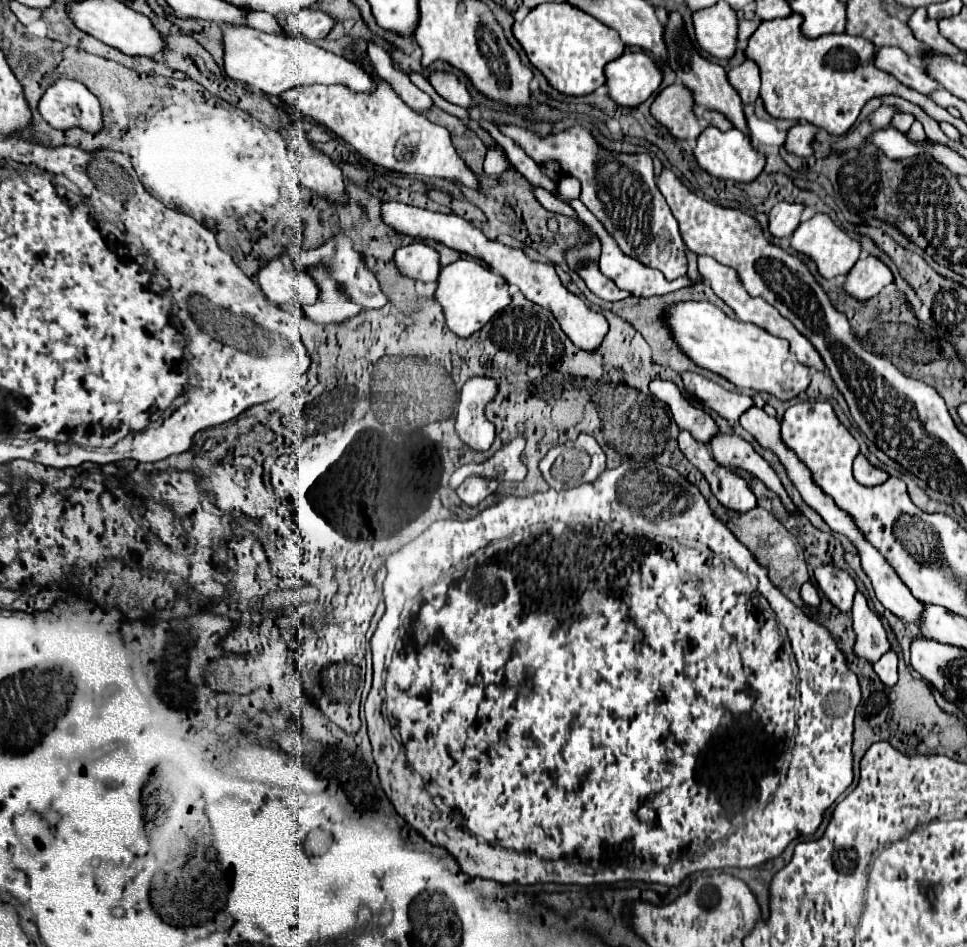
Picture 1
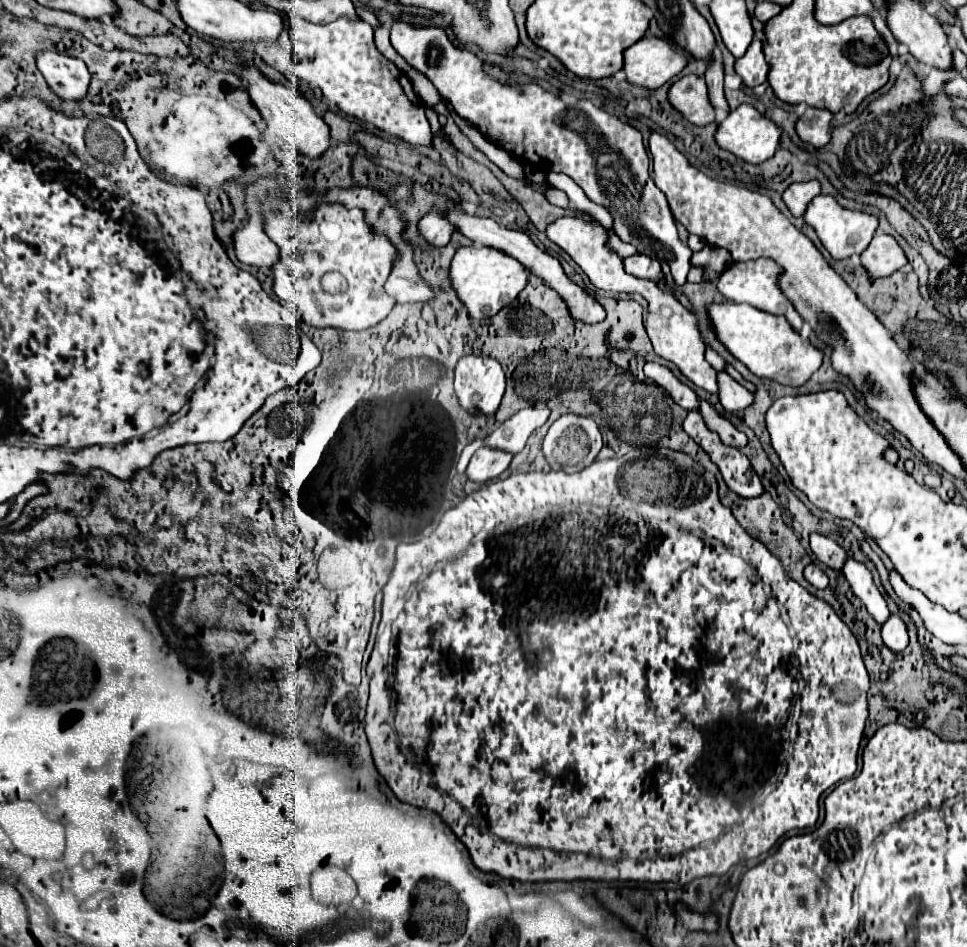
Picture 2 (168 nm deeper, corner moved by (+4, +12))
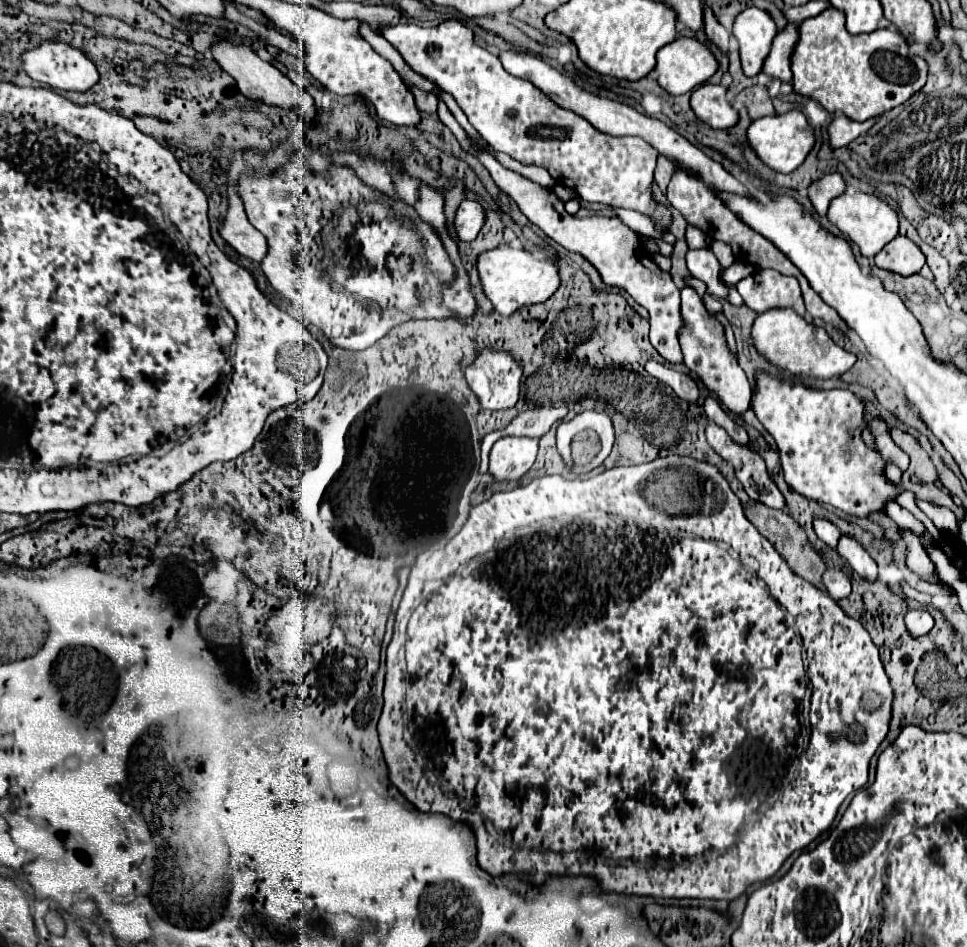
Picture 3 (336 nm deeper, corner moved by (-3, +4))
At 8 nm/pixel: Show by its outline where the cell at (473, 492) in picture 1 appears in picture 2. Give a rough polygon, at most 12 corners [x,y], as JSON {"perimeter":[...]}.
{"perimeter":[[481,448],[465,474],[471,482],[491,482],[513,456]]}

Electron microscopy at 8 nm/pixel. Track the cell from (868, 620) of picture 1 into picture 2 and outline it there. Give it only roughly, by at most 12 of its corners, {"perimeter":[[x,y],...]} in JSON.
{"perimeter":[[849,558],[843,566],[853,594],[881,626],[891,616],[871,572]]}

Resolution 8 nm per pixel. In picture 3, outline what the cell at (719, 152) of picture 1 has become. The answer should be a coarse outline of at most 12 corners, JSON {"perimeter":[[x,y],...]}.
{"perimeter":[[804,112],[754,120],[748,142],[766,166],[794,172],[816,144]]}

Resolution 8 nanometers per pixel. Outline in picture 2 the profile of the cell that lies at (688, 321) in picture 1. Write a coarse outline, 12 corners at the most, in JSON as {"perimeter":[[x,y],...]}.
{"perimeter":[[709,304],[717,340],[753,372],[801,386],[823,354],[783,316]]}

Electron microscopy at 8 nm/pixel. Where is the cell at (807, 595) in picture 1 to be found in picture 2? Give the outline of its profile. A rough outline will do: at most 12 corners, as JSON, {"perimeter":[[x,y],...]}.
{"perimeter":[[817,564],[805,568],[805,580],[819,590],[827,588],[829,578]]}

